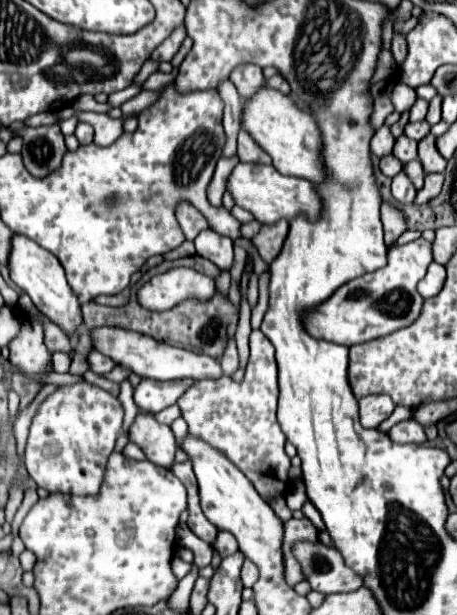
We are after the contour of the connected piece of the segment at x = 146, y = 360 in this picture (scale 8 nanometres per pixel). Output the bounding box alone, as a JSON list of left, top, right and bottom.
[91,326,221,380]

